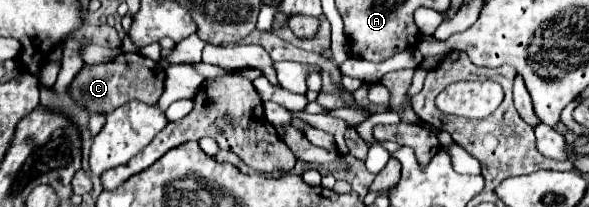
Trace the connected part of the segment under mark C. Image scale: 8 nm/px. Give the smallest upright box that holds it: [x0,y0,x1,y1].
[69,53,165,115]

